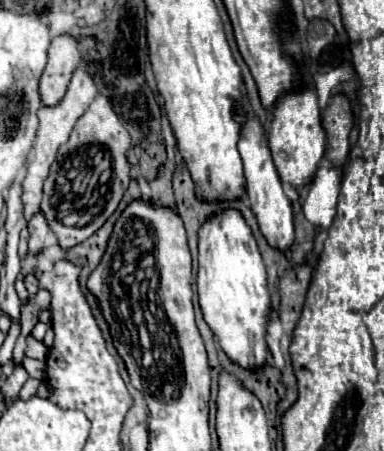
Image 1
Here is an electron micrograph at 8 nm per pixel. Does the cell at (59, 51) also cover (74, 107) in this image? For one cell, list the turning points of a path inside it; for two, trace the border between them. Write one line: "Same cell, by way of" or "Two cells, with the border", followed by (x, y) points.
Two cells, with the border (42, 105), (52, 106), (61, 101), (61, 98), (63, 98), (64, 93), (67, 91), (76, 65), (79, 65), (81, 62)

